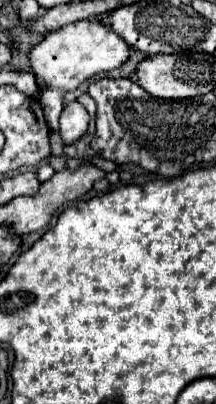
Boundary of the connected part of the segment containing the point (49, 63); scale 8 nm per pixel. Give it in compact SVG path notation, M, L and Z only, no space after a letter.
M100 18L82 20L78 24L60 28L58 32L52 32L40 44L36 44L30 50L30 62L32 62L34 74L36 74L36 82L42 88L40 104L44 106L50 128L54 132L58 130L58 118L60 118L60 112L64 106L62 96L66 92L76 90L84 80L88 80L94 74L120 68L128 58L130 58L130 44L126 44L126 40L120 38Z

